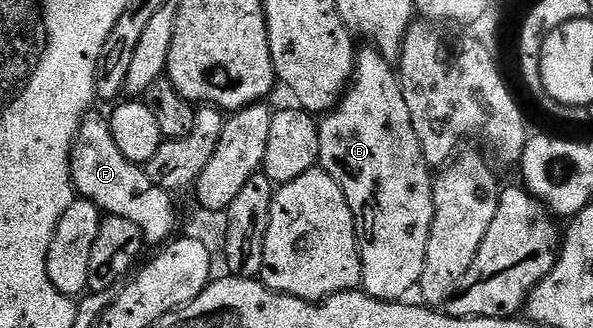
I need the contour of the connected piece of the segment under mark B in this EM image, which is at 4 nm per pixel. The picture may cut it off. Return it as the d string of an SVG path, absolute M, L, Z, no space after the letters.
M373 49L357 52L354 74L346 94L333 111L321 116L318 132L318 162L322 170L330 174L332 181L344 189L352 209L358 252L362 258L361 290L373 299L405 300L409 296L406 294L417 288L424 273L424 257L434 220L434 181L431 168L427 167L426 158L422 156L416 129L412 129L412 117L408 113L395 68L386 56Z

